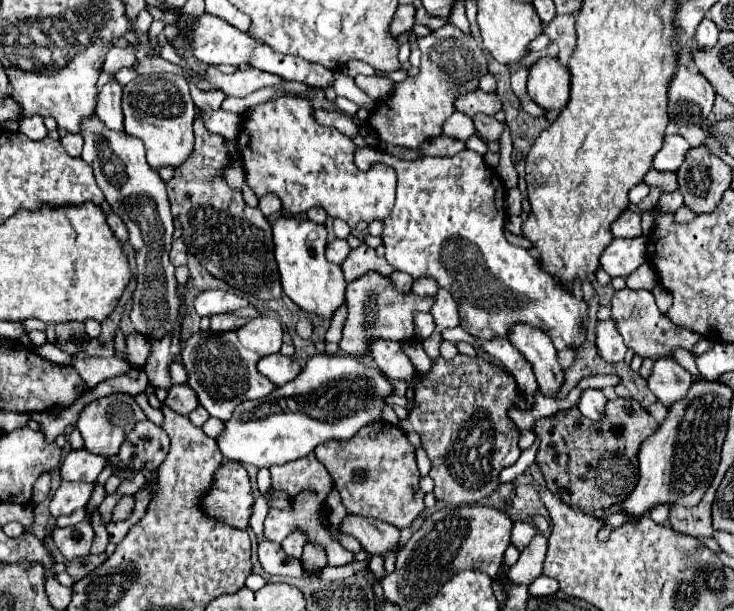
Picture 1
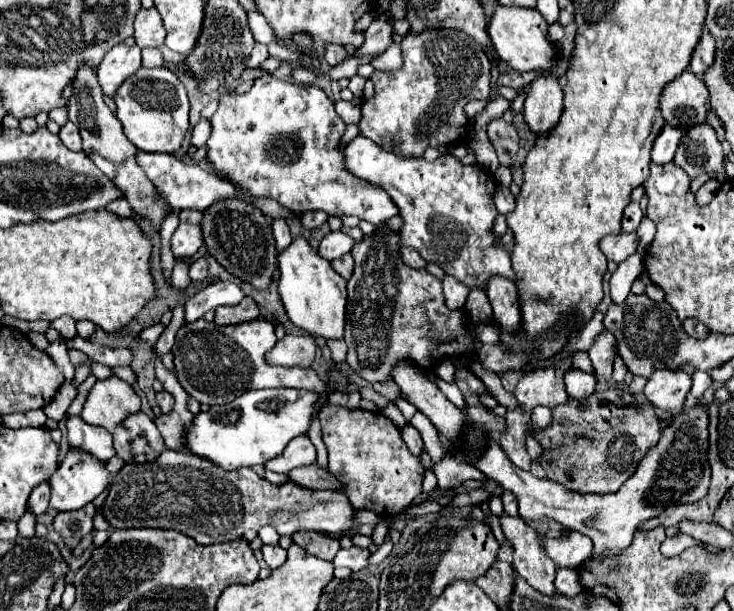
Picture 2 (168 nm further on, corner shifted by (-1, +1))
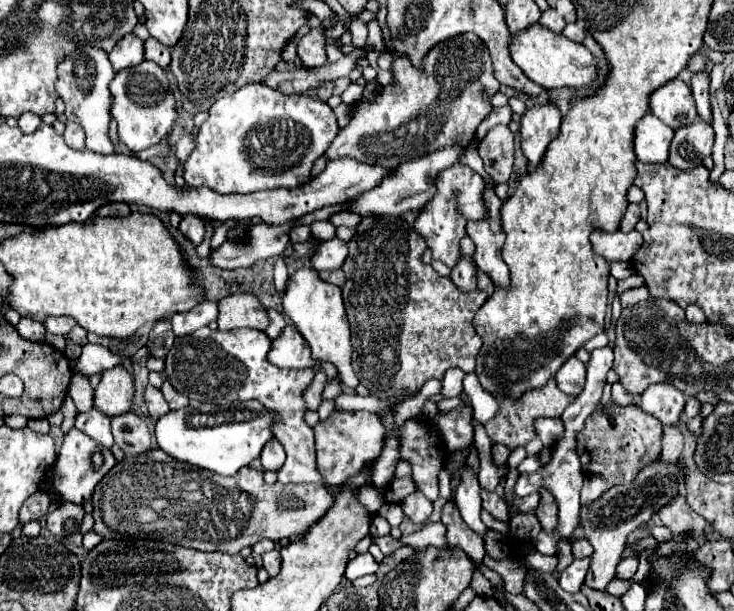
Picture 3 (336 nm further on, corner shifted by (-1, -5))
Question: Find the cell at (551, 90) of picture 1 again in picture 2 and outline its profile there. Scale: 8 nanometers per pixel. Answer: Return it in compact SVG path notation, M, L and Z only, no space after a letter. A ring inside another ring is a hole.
M543 74L527 86L527 100L523 108L525 122L537 134L549 132L563 112L563 90L553 74Z

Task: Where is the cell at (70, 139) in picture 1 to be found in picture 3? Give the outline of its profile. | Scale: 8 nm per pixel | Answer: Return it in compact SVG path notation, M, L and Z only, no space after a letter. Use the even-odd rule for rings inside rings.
M67 122L67 130L65 130L65 142L73 148L73 150L83 150L85 148L85 130L81 130L81 126L77 126L75 122Z

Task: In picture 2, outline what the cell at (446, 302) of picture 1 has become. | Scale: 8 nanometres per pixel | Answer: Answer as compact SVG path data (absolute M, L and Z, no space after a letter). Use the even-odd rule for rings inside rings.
M445 276L443 278L443 294L445 294L445 306L449 306L449 310L463 310L469 290L455 278Z

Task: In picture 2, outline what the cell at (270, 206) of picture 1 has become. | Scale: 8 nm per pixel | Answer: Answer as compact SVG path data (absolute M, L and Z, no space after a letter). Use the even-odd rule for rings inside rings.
M283 218L273 220L273 236L277 240L277 250L283 250L291 244L291 232L289 232L289 226Z

